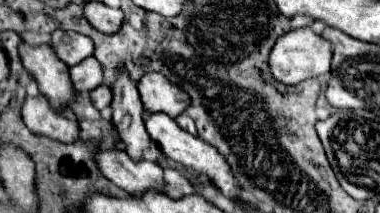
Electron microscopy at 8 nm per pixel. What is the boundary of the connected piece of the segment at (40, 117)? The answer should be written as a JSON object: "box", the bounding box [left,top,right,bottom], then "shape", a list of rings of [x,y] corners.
{"box":[23,96,79,142],"shape":[[[43,96],[27,98],[23,104],[23,122],[33,134],[47,134],[57,142],[75,142],[79,138],[79,124],[75,114],[65,110],[53,110]]]}

